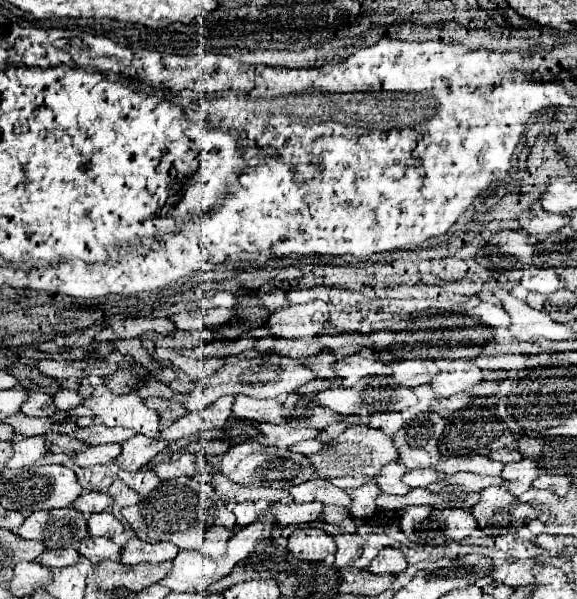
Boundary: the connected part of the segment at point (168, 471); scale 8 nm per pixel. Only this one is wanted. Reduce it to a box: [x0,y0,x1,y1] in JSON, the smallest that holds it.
[155,454,199,478]

